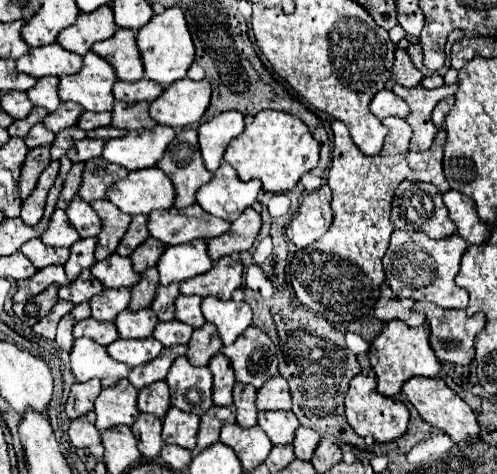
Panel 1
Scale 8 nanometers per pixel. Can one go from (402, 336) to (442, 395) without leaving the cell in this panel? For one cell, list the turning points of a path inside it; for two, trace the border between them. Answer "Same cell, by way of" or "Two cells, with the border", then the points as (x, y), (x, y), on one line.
Two cells, with the border (401, 396), (403, 386), (407, 383), (407, 380), (412, 380), (413, 378), (419, 376), (425, 378), (440, 377)

